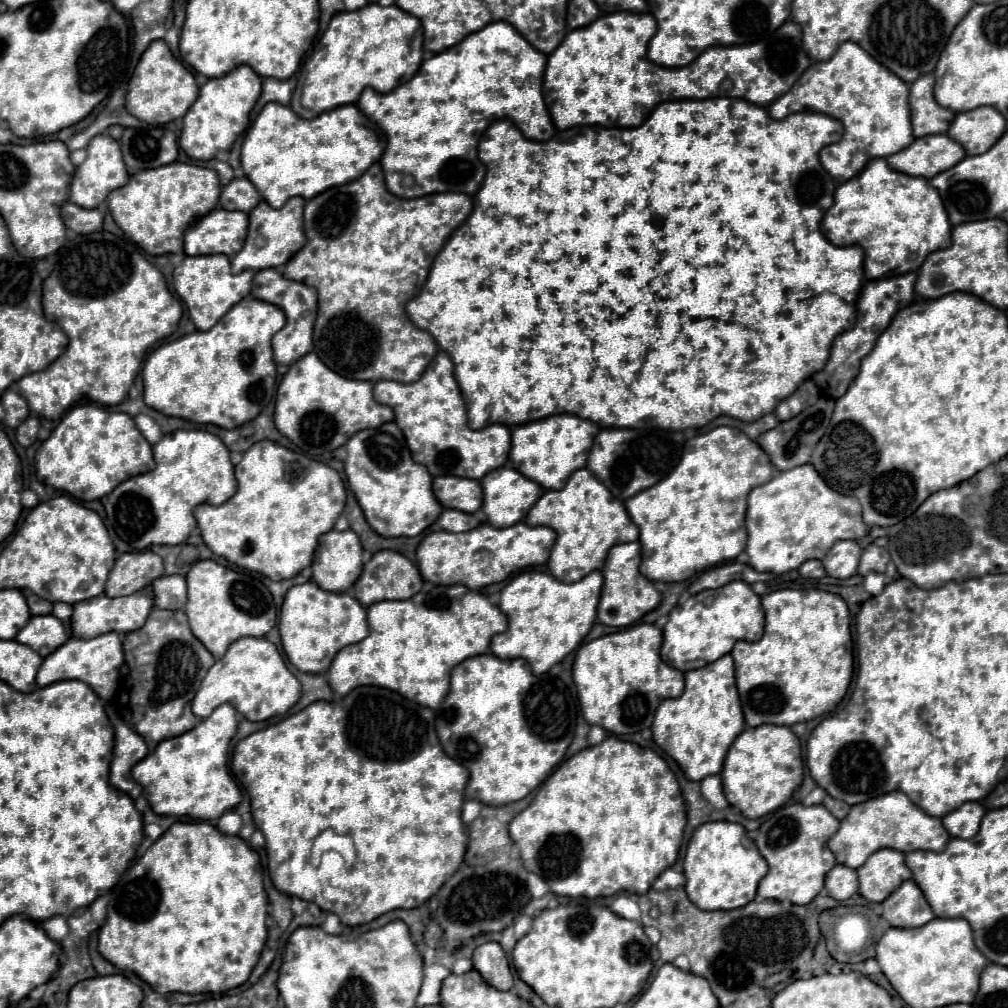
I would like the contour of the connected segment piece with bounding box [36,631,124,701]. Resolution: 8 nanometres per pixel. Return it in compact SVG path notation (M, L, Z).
M104 633L94 639L80 639L80 637L70 637L64 645L60 645L52 655L48 655L38 669L36 683L38 687L46 687L56 681L64 679L78 679L88 683L96 695L100 695L104 701L108 701L116 693L118 685L118 669L124 663L124 651L122 651L122 639L118 633Z

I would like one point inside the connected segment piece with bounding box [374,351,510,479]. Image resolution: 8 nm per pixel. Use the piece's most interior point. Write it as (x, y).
(430, 411)

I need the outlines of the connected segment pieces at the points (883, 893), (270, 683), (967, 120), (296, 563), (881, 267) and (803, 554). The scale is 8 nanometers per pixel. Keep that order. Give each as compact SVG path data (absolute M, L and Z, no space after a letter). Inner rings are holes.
M880 849L868 857L858 869L860 895L872 903L882 903L900 883L910 879L912 873L904 863L904 853L896 849Z
M242 637L234 641L226 655L210 667L192 701L192 713L206 719L218 705L230 703L246 719L266 721L274 715L284 715L300 699L300 691L298 679L288 671L274 643L264 637Z
M978 107L958 113L950 123L948 135L958 141L968 155L980 155L1006 131L1006 119L994 107Z
M262 439L254 443L244 453L242 461L236 465L236 479L238 491L226 503L218 507L202 503L194 509L198 527L202 529L204 543L216 555L228 559L230 563L250 571L258 571L272 581L282 581L298 575L304 567L312 563L318 537L334 527L338 515L346 505L346 487L342 477L338 475L336 469L320 461L314 461L302 453L286 449L270 439Z
M872 159L862 173L858 173L836 189L834 205L824 215L822 231L826 239L834 245L860 245L864 249L866 279L868 275L870 279L882 279L888 273L890 277L894 277L918 271L932 251L946 249L952 245L952 225L948 223L948 213L944 211L940 193L934 187L928 187L926 179L892 171L886 159Z
M806 463L804 467L794 467L792 471L782 471L772 481L758 485L750 491L746 529L748 529L746 553L750 557L748 563L756 571L770 571L770 573L786 573L798 569L808 559L822 559L836 541L860 539L868 533L868 527L862 521L860 501L832 491L810 463Z

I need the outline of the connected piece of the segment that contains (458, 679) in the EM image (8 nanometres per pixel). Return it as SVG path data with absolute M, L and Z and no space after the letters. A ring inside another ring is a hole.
M484 653L464 659L452 669L450 691L436 711L436 733L444 751L470 771L466 797L486 805L508 805L532 793L562 761L574 737L576 713L578 701L574 689L566 683L558 685L548 675L532 675L524 659L502 661L492 653Z

